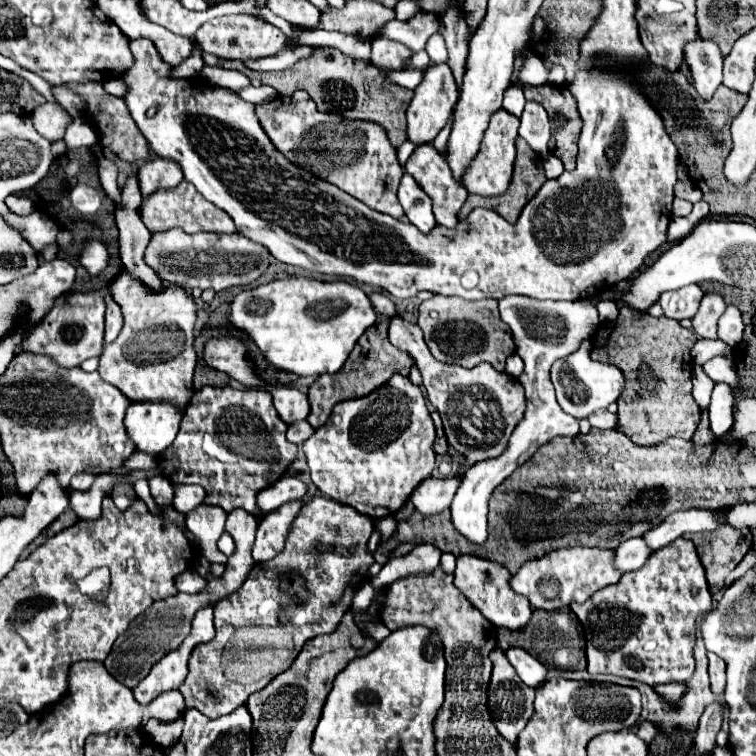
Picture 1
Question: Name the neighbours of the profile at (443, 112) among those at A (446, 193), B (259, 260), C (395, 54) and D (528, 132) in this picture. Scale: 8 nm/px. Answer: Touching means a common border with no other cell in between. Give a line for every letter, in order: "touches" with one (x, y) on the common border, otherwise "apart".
A: touches (424, 143)
B: apart
C: apart
D: apart

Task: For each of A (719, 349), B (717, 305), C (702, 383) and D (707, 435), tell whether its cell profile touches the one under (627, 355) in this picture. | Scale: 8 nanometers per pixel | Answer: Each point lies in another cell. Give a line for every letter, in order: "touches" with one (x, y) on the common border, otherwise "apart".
A: touches (691, 349)
B: touches (695, 333)
C: touches (691, 389)
D: touches (697, 425)

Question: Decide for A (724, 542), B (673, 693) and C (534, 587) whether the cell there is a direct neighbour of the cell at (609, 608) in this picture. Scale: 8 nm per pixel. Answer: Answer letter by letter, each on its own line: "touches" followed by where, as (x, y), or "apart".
A: touches (700, 563)
B: touches (670, 681)
C: touches (596, 592)

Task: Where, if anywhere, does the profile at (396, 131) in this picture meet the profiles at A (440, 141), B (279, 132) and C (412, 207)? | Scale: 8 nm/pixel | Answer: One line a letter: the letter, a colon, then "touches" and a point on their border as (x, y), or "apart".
A: apart
B: touches (341, 116)
C: apart

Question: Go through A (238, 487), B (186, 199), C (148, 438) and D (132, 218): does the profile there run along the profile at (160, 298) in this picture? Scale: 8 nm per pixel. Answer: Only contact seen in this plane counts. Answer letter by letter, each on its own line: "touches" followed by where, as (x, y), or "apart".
A: touches (189, 401)
B: apart
C: touches (160, 400)
D: touches (142, 282)

